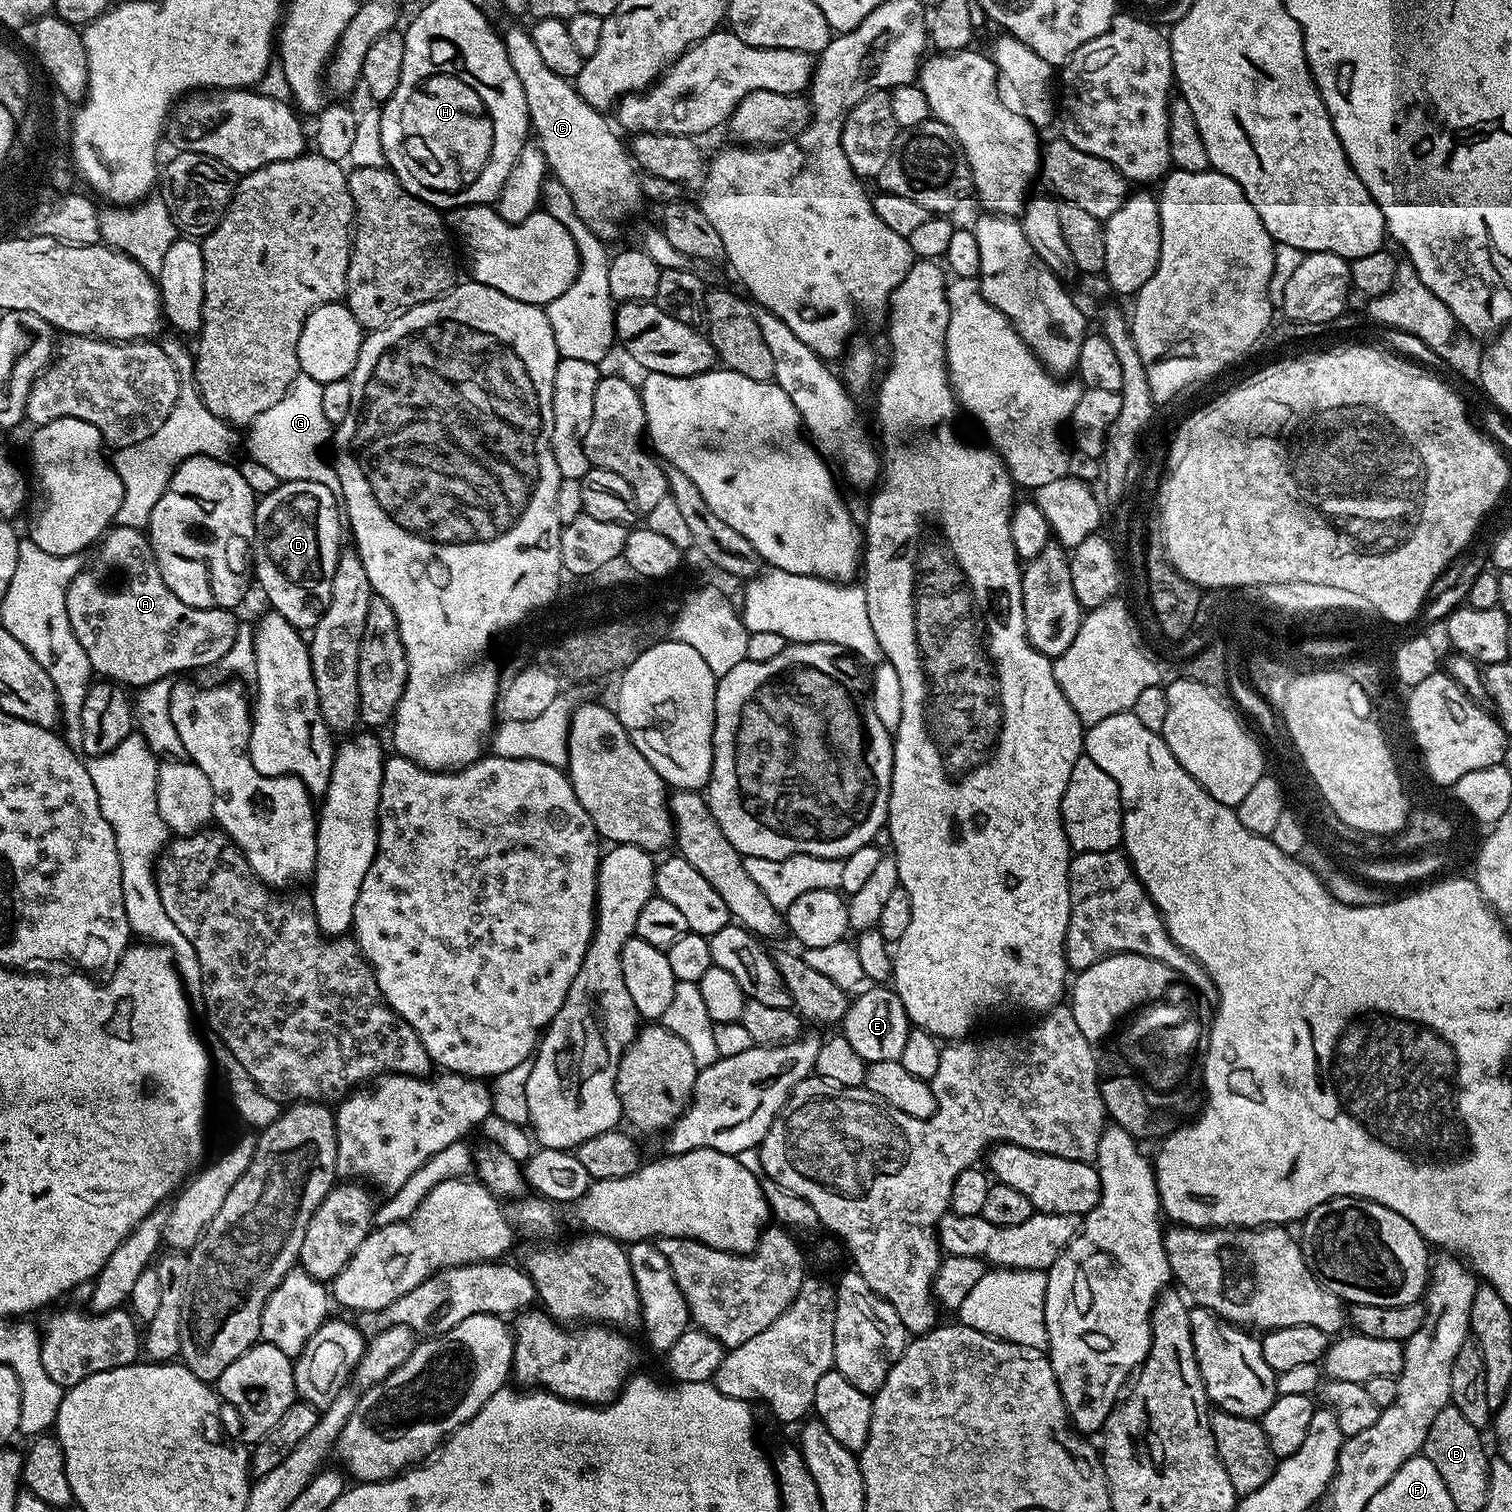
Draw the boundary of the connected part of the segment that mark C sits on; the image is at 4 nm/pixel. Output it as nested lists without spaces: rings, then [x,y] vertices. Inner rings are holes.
[[[527,27],[505,31],[502,39],[510,66],[514,66],[514,74],[518,74],[518,82],[522,82],[522,91],[526,93],[530,128],[551,175],[569,191],[581,222],[602,241],[611,242],[624,216],[634,215],[646,200],[641,177],[636,177],[637,169],[625,141],[623,144],[616,137],[617,129],[604,121],[601,109],[591,108],[576,93],[573,81],[554,74],[542,62]]]

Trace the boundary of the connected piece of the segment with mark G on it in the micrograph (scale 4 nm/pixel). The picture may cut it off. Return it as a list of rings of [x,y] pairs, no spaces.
[[[299,375],[286,390],[282,402],[270,406],[270,410],[262,410],[258,418],[247,425],[248,452],[251,459],[262,462],[281,482],[285,480],[305,480],[306,482],[322,482],[326,490],[330,490],[338,498],[342,497],[342,482],[338,482],[338,474],[331,463],[324,461],[320,451],[324,443],[330,440],[330,425],[326,414],[322,411],[322,390],[324,385],[314,382],[314,378]]]

